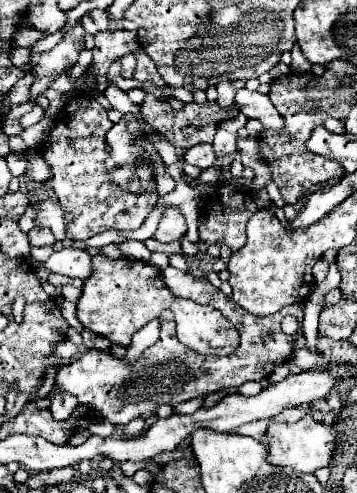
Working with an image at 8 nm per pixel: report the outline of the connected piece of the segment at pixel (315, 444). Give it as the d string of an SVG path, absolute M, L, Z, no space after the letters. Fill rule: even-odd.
M304 415L296 423L278 423L270 421L266 429L266 445L268 445L268 461L272 465L294 467L300 473L314 473L320 467L328 467L332 451L334 451L336 431L314 421L310 415Z

